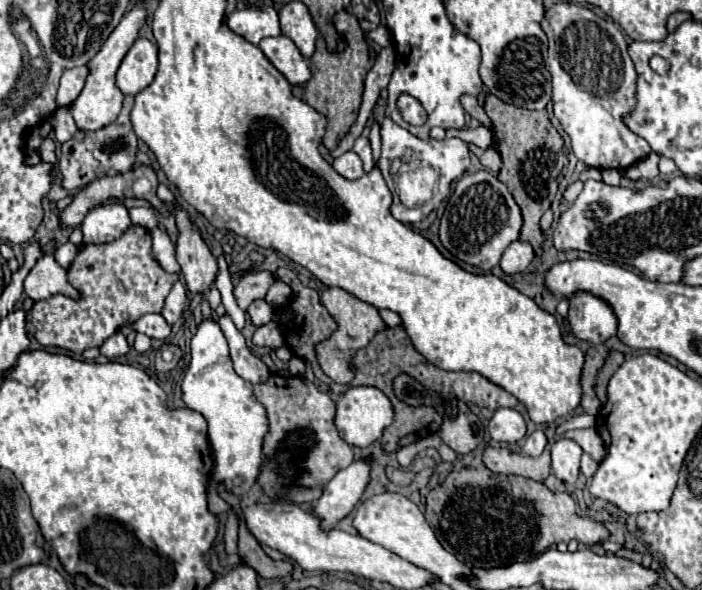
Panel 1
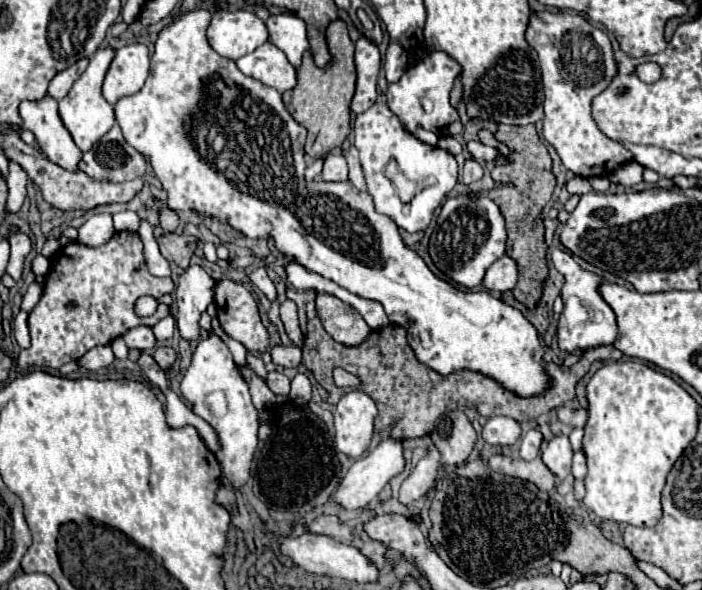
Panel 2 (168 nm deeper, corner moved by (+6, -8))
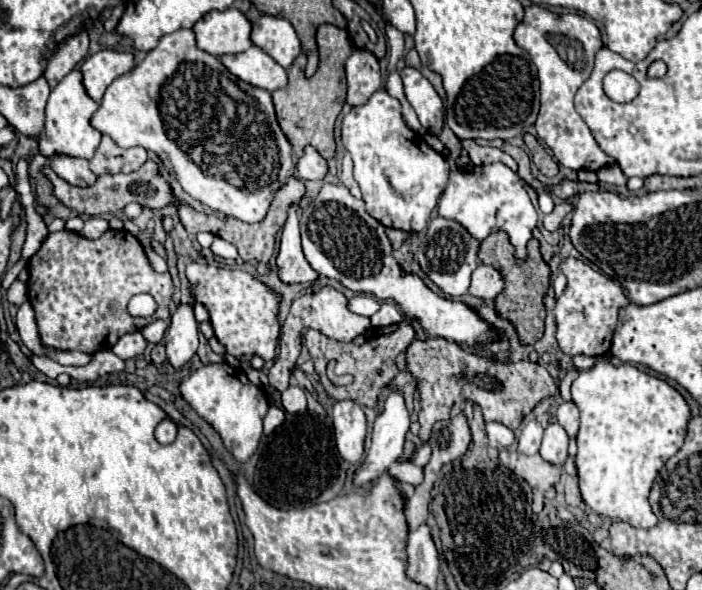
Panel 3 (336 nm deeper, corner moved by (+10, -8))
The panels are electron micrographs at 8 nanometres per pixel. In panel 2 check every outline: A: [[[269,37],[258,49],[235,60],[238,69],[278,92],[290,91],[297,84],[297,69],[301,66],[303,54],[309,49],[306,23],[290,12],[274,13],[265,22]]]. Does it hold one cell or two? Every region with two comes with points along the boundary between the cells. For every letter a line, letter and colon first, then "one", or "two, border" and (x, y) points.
A: two, border (266, 41), (273, 43), (296, 69)

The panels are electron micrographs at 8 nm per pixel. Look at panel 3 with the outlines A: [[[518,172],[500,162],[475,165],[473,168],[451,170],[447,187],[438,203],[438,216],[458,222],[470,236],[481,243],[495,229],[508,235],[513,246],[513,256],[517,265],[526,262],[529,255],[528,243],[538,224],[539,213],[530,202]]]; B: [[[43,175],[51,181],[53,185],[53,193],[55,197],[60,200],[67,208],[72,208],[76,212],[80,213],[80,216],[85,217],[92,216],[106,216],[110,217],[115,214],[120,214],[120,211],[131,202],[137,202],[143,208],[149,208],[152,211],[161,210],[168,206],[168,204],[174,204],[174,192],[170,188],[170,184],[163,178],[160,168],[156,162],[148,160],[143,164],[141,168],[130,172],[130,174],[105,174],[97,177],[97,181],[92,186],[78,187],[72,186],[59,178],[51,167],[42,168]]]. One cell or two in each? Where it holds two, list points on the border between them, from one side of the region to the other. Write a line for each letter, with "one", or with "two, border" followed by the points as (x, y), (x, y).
A: one
B: one

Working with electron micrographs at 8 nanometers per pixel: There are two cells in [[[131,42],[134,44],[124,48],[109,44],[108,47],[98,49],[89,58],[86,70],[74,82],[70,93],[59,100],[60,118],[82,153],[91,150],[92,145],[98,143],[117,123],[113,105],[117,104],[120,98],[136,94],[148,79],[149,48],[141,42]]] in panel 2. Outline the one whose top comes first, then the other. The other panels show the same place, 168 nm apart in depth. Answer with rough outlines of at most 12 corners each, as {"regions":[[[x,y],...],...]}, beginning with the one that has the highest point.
{"regions":[[[141,42],[119,48],[103,79],[110,105],[136,94],[150,71]],[[116,46],[89,58],[59,100],[62,122],[82,153],[117,123],[102,95]]]}

